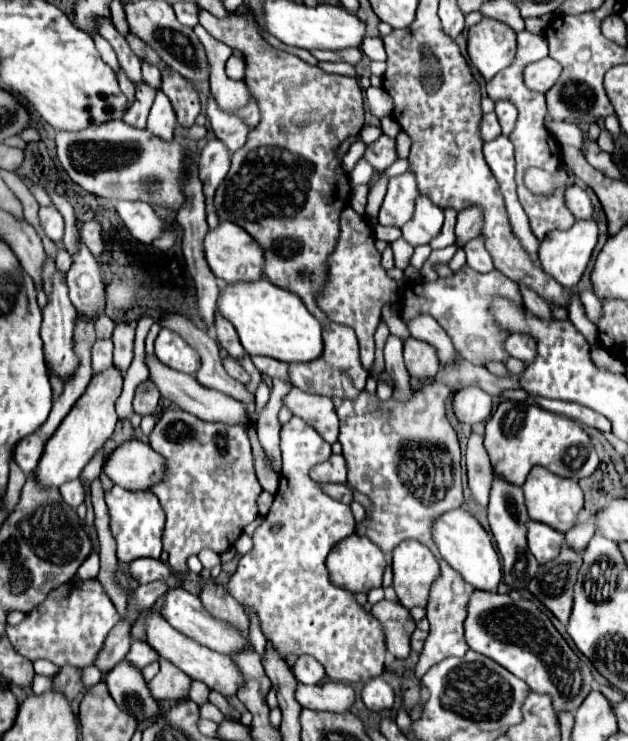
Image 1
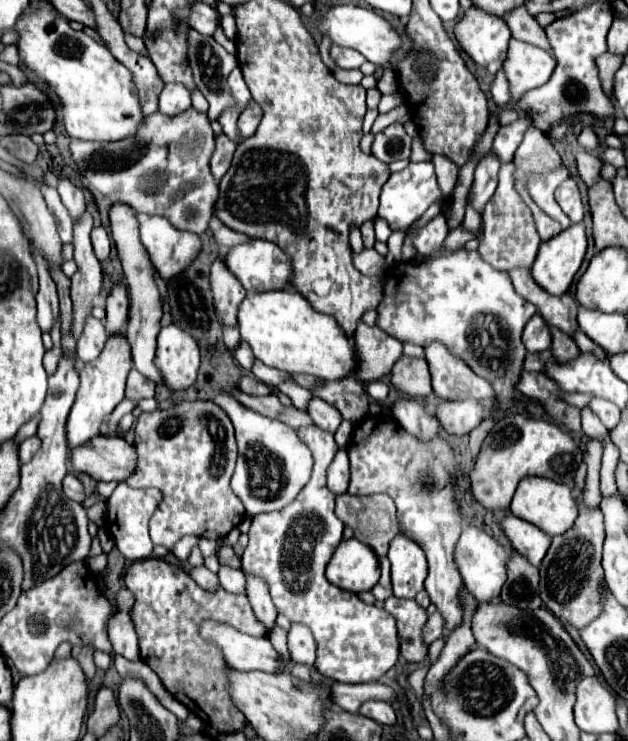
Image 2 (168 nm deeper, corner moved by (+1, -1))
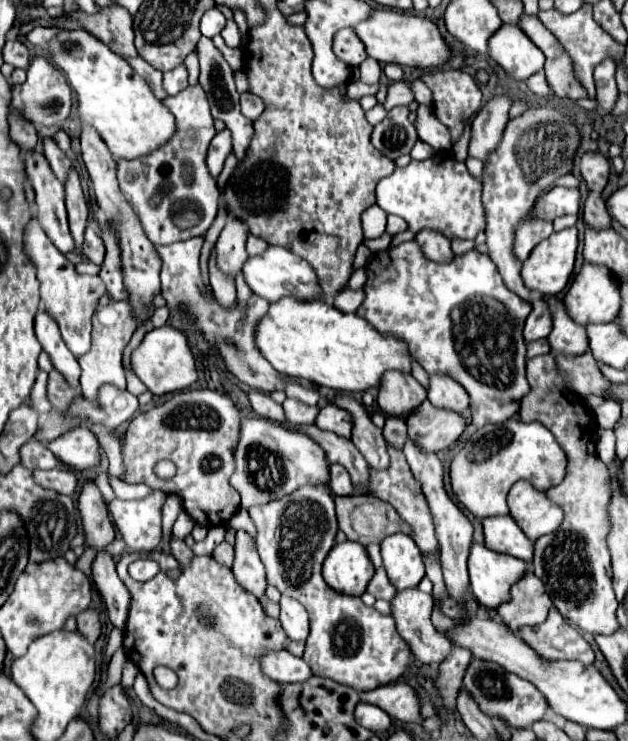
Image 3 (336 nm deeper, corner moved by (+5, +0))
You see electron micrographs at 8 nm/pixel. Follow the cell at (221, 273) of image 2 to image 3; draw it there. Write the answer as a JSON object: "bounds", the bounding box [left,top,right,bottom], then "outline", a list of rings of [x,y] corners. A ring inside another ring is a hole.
{"bounds":[214,216,248,276],"outline":[[[230,216],[214,246],[216,254],[218,254],[216,262],[226,274],[236,276],[242,270],[242,264],[248,260],[246,238],[248,238],[246,224],[242,224],[242,220]]]}

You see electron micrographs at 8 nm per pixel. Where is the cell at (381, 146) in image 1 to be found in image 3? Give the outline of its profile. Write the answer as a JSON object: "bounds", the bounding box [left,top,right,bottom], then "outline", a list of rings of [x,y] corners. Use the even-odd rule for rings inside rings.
{"bounds":[372,106,418,160],"outline":[[[396,106],[380,124],[374,126],[372,144],[390,160],[396,160],[400,154],[410,154],[418,140],[416,128],[408,120],[408,114],[408,106]]]}

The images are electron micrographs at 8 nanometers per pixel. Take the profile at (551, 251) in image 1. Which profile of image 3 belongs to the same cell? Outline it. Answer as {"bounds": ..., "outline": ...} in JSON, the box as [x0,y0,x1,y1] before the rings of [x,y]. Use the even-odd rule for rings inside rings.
{"bounds":[522,228,578,294],"outline":[[[576,228],[554,232],[538,244],[522,264],[522,280],[526,288],[540,294],[560,294],[574,270],[574,254],[578,246]]]}

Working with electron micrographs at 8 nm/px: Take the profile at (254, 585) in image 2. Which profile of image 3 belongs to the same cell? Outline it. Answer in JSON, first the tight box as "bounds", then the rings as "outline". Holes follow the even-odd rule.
{"bounds":[232,530,266,598],"outline":[[[246,530],[236,532],[236,558],[232,570],[236,580],[256,598],[264,594],[266,590],[264,564],[256,552],[256,540]]]}

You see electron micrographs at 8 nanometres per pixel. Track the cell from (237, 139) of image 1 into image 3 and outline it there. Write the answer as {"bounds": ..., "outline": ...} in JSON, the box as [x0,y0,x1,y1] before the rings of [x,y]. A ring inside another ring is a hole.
{"bounds":[240,92,264,120],"outline":[[[250,92],[240,96],[240,106],[242,106],[242,114],[250,120],[256,120],[264,112],[264,100],[260,100],[256,94]]]}

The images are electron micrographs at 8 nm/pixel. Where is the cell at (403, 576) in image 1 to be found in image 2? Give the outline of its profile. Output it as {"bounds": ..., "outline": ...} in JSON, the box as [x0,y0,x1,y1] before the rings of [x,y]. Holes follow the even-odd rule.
{"bounds":[388,535,428,599],"outline":[[[396,535],[390,541],[388,559],[392,563],[392,587],[396,597],[414,599],[424,589],[428,563],[422,549],[408,537]]]}

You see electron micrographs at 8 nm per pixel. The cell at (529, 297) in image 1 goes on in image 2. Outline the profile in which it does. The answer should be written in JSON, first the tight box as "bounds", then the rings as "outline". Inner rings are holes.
{"bounds":[548,325,580,357],"outline":[[[548,325],[552,335],[552,353],[556,357],[574,357],[574,353],[580,353],[574,339],[568,333],[562,333],[558,327]]]}

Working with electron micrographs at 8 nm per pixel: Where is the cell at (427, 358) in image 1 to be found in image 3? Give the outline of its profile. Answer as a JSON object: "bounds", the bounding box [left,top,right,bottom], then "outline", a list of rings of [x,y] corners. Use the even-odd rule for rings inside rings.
{"bounds":[378,372,426,416],"outline":[[[386,372],[378,390],[378,406],[386,416],[398,416],[414,410],[426,398],[426,390],[412,378],[412,374]]]}

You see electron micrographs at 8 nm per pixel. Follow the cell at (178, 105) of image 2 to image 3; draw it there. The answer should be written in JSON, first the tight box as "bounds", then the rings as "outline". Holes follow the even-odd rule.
{"bounds":[164,64,188,96],"outline":[[[178,64],[174,70],[164,72],[164,88],[170,96],[182,92],[188,86],[188,70],[184,64]]]}

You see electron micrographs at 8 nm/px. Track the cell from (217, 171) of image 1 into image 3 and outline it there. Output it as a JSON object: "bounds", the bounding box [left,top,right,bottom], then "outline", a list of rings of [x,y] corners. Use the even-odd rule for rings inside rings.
{"bounds":[206,128,232,178],"outline":[[[224,128],[212,138],[208,154],[206,154],[206,166],[208,166],[210,176],[218,178],[218,174],[222,172],[222,164],[230,152],[232,152],[232,136],[230,136],[230,130]]]}

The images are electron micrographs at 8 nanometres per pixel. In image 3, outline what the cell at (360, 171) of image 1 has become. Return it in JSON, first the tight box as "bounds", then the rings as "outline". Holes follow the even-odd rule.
{"bounds":[366,104,386,126],"outline":[[[376,104],[372,110],[368,110],[366,112],[366,118],[368,118],[368,122],[372,124],[372,126],[376,126],[376,124],[380,124],[384,118],[386,118],[386,108],[382,106],[382,104]]]}

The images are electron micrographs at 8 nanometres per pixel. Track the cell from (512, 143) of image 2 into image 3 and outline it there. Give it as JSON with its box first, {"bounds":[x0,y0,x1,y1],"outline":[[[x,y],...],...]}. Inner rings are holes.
{"bounds":[528,70,550,96],"outline":[[[544,70],[538,72],[538,74],[532,74],[532,78],[528,80],[528,88],[538,96],[548,96],[550,94],[550,86],[548,86],[548,80],[544,76]]]}

